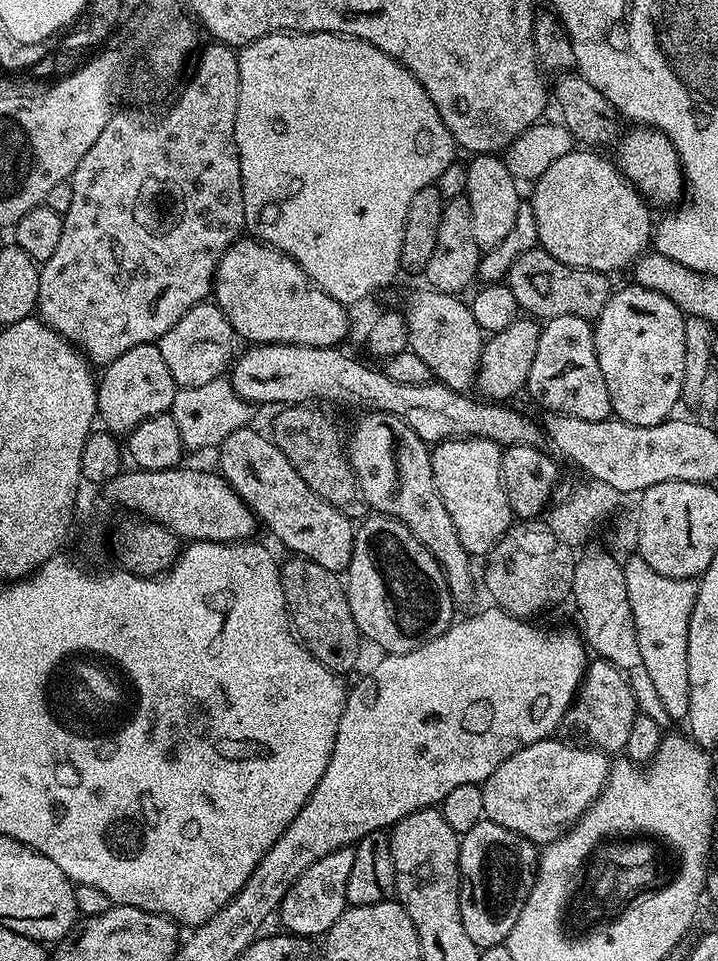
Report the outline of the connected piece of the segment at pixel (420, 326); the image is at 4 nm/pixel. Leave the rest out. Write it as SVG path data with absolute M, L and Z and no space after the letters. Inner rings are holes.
M422 289L408 302L404 317L407 322L407 347L431 370L433 377L455 392L467 393L475 385L484 333L474 320L471 307L461 297Z

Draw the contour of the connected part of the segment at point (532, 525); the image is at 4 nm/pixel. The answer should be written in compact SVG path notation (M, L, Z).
M535 521L513 523L486 558L488 562L484 580L486 588L493 598L491 601L504 612L520 619L531 619L532 615L560 603L564 598L566 600L572 591L577 561L575 549L562 541L558 541L548 527L539 524L541 523Z

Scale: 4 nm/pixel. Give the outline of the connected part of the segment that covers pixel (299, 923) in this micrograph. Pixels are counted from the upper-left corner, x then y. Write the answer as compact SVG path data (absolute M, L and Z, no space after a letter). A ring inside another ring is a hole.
M355 847L339 848L326 858L318 858L306 874L302 874L290 886L286 898L282 898L278 909L278 917L284 923L283 931L293 936L303 936L305 938L323 937L338 922L338 918L349 907L346 898L346 882L350 882L350 870L354 866Z

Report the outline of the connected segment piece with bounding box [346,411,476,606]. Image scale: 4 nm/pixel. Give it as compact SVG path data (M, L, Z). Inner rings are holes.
M373 411L361 416L364 417L361 418L360 425L353 430L352 436L350 432L346 440L348 460L356 475L359 491L364 491L364 496L368 499L372 510L391 516L394 520L401 520L430 549L444 571L453 605L470 603L472 595L476 592L476 580L472 577L474 560L464 549L462 542L458 542L458 530L454 530L454 521L446 511L446 506L442 506L442 498L438 494L432 473L432 453L429 445L425 444L422 438L418 438L418 434L414 434L414 430L410 430L410 426L406 426L406 422L402 422L397 416Z

